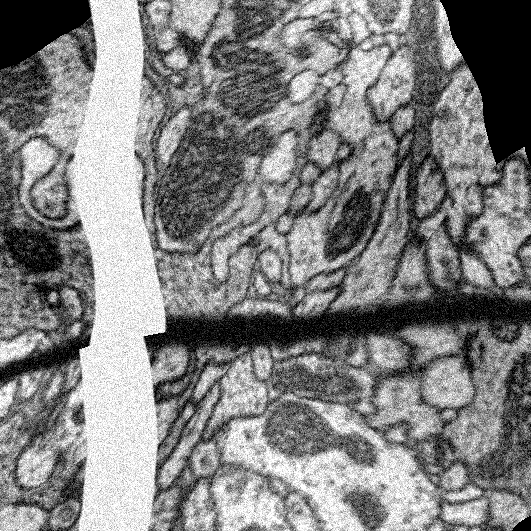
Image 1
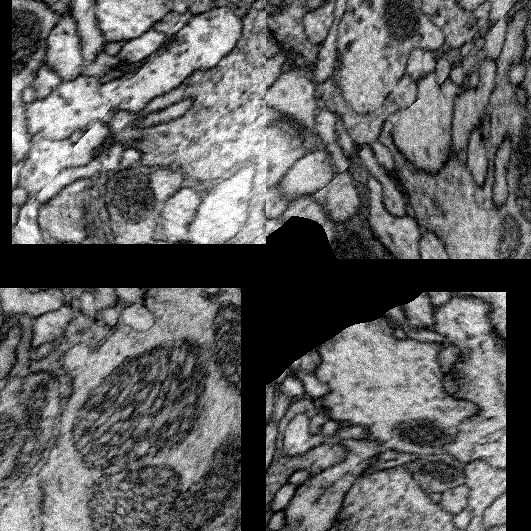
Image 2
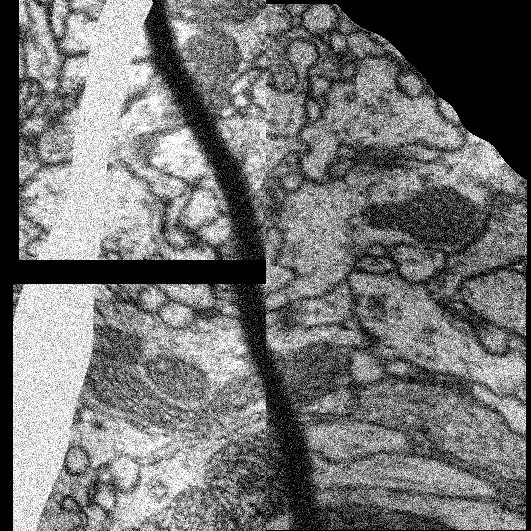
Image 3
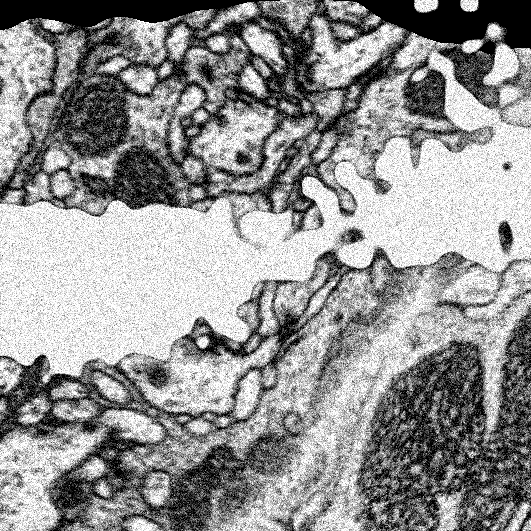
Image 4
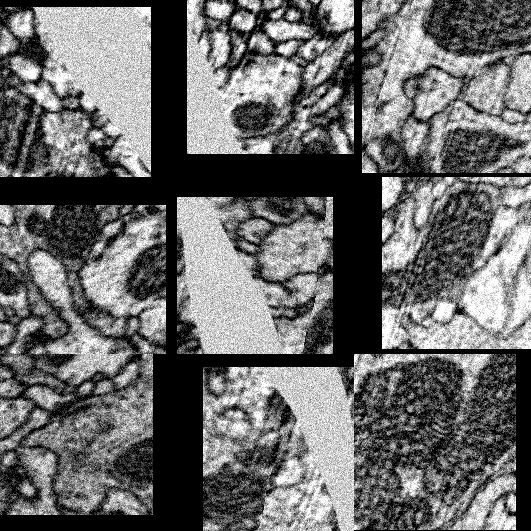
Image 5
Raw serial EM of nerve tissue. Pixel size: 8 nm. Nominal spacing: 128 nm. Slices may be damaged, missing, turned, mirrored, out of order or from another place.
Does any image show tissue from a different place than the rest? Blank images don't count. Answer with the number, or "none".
none

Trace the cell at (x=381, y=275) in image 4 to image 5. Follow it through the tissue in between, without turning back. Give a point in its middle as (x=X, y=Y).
(x=424, y=200)

